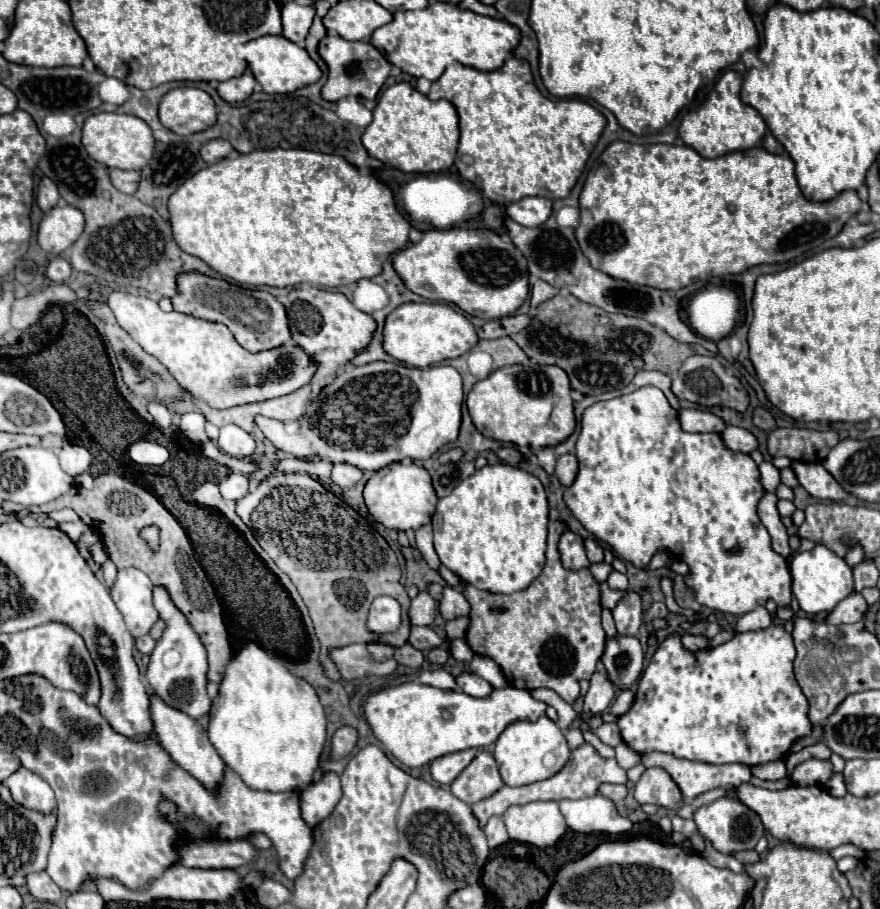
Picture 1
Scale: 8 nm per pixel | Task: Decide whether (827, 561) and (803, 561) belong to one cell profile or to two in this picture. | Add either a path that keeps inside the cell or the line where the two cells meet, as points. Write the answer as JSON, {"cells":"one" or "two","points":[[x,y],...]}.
{"cells":"one","points":[[815,563]]}

